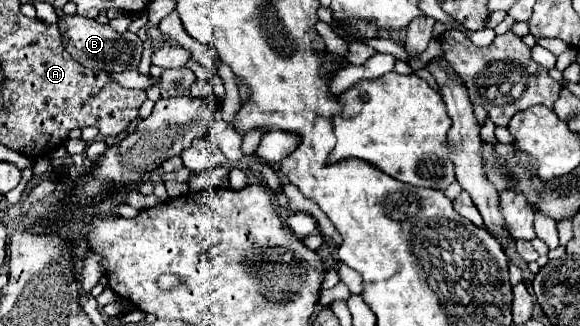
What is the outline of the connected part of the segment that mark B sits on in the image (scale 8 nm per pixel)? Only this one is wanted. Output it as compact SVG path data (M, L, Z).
M63 16L59 18L59 30L63 34L63 44L67 52L87 68L101 68L105 72L125 72L135 70L141 62L143 42L133 32L115 32L109 24L99 24L97 20L85 16Z

